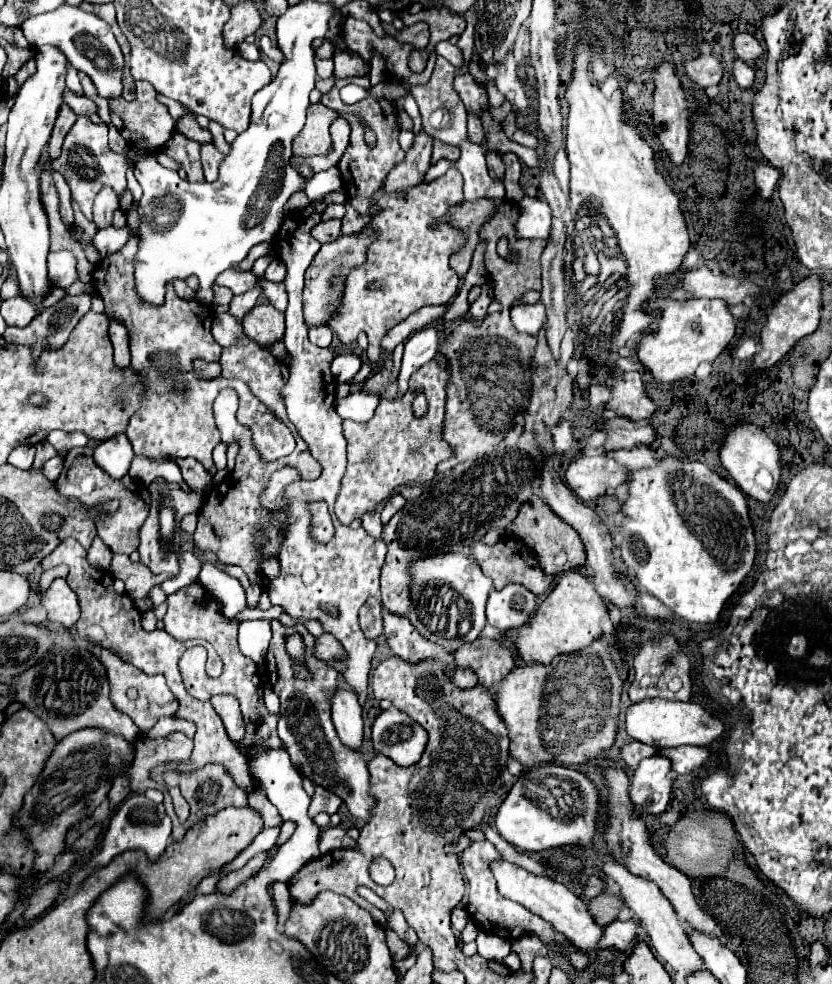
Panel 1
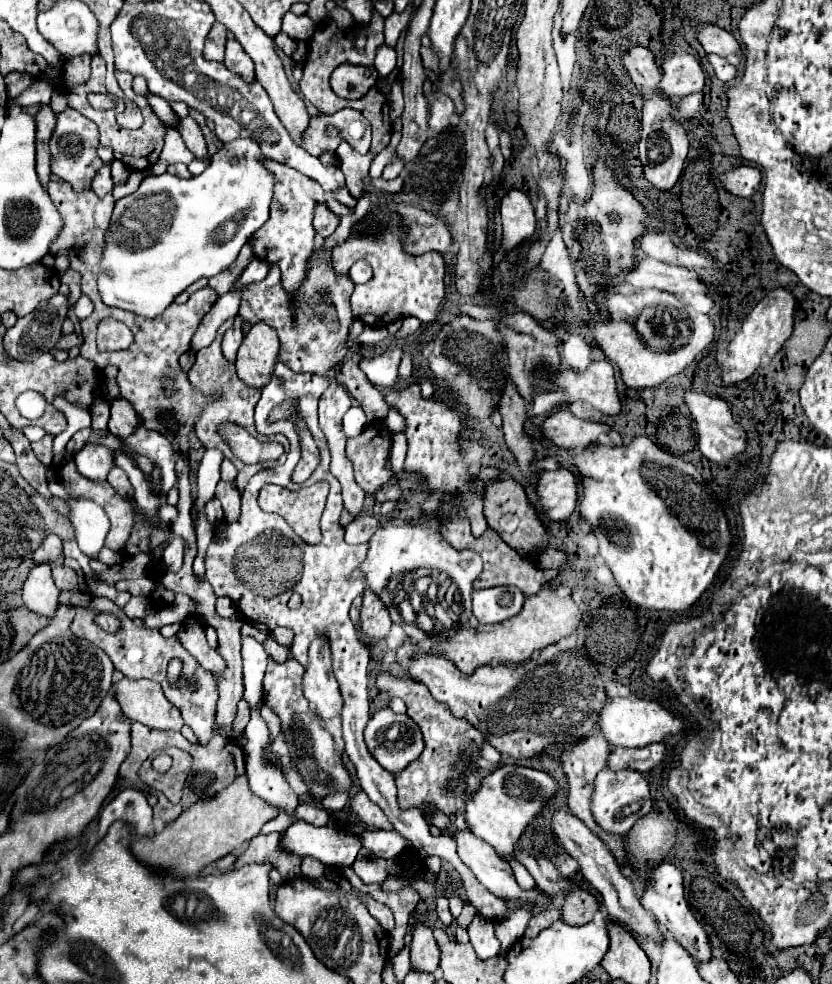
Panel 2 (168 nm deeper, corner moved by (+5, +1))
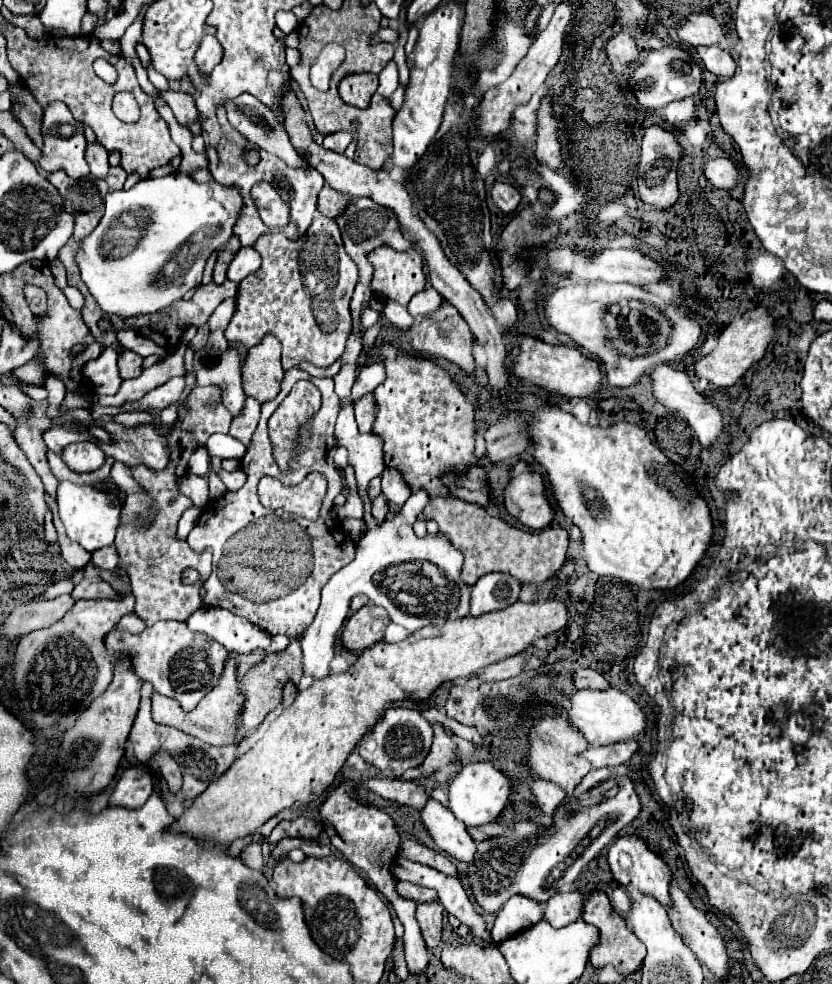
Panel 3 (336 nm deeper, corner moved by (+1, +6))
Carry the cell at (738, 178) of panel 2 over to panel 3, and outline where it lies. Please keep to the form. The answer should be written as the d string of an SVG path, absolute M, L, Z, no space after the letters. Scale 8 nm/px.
M712 158L704 166L704 176L714 188L730 190L736 186L736 182L740 178L740 170L736 168L734 162L730 162L726 158Z

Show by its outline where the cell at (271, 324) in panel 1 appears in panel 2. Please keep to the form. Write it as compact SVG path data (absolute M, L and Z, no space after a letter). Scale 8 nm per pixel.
M264 321L256 323L246 333L238 349L236 371L240 379L252 387L264 387L278 359L278 349L280 349L278 333Z

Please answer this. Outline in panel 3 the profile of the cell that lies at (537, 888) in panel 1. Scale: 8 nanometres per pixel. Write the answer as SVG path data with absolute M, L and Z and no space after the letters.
M428 798L426 806L420 810L420 822L440 850L454 856L456 860L472 862L472 854L476 852L474 840L466 832L466 826L456 816L452 816L446 806Z

